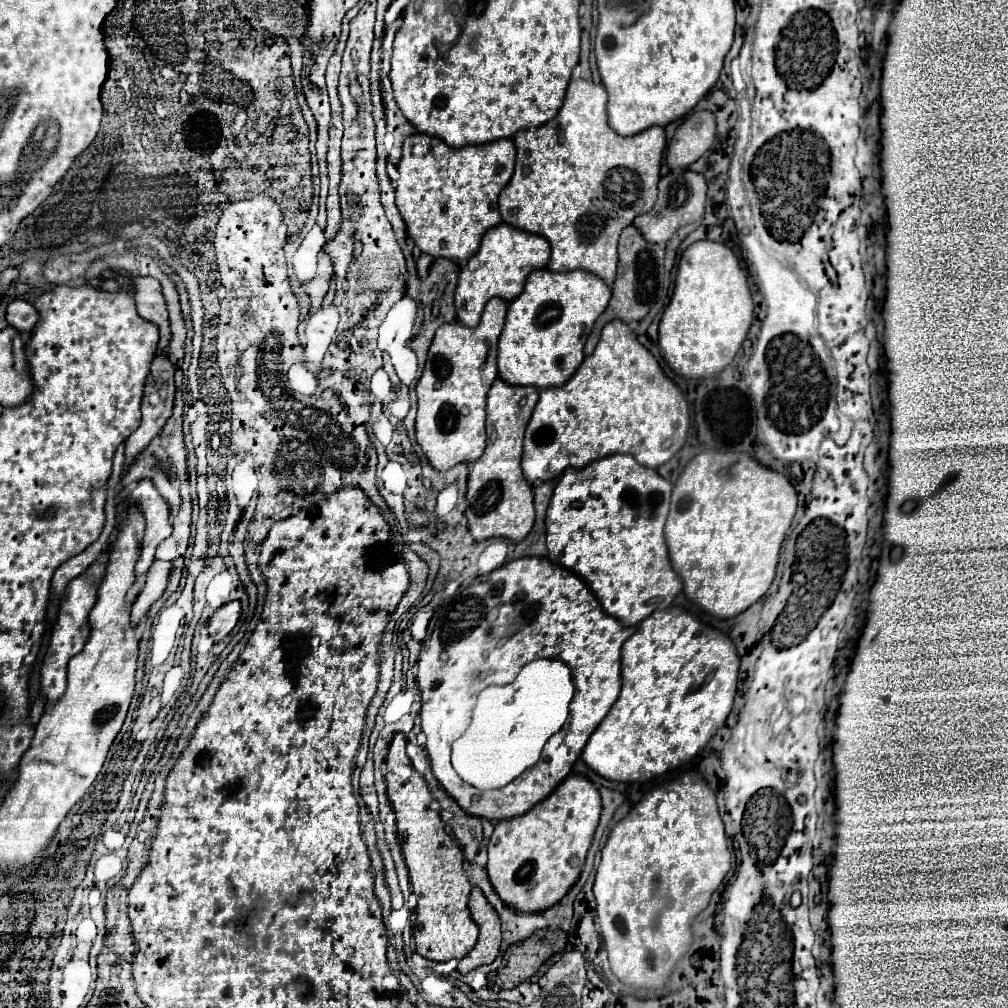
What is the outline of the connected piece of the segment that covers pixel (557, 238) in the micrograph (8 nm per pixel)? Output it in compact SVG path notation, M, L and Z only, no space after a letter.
M572 79L564 97L564 105L554 119L544 127L518 131L512 141L516 145L516 169L510 183L498 197L498 211L504 223L512 227L542 235L552 249L548 267L550 271L576 271L584 269L600 277L606 285L616 279L618 263L618 237L634 217L648 213L656 203L660 163L666 147L666 135L662 127L650 127L634 137L614 135L608 127L606 115L606 89L592 81Z

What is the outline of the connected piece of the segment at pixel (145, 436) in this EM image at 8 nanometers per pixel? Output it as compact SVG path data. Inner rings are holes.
M160 353L160 355L154 355L152 363L150 363L150 373L148 373L148 379L146 379L146 385L144 385L144 395L142 395L142 403L140 403L140 409L142 409L142 421L138 425L138 429L124 441L124 471L128 471L128 467L134 463L134 459L150 445L150 441L160 435L162 427L166 425L166 421L170 419L172 415L172 407L174 407L174 367L168 359L166 353Z

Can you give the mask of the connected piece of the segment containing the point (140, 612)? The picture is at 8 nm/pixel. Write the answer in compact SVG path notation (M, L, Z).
M154 561L152 567L148 569L146 585L144 585L144 589L140 591L140 595L136 597L134 607L132 607L132 623L134 623L134 627L136 627L136 625L140 623L140 619L148 613L148 609L152 607L152 603L162 597L162 593L164 593L164 589L166 589L166 583L168 583L170 567L172 567L170 561Z

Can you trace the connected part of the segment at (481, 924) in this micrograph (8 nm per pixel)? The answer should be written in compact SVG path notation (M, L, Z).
M474 887L468 899L468 909L474 919L474 923L480 929L478 943L474 949L458 963L460 975L468 975L470 971L478 969L480 965L488 965L496 959L500 951L500 919L494 911L494 907L486 901L480 887Z

